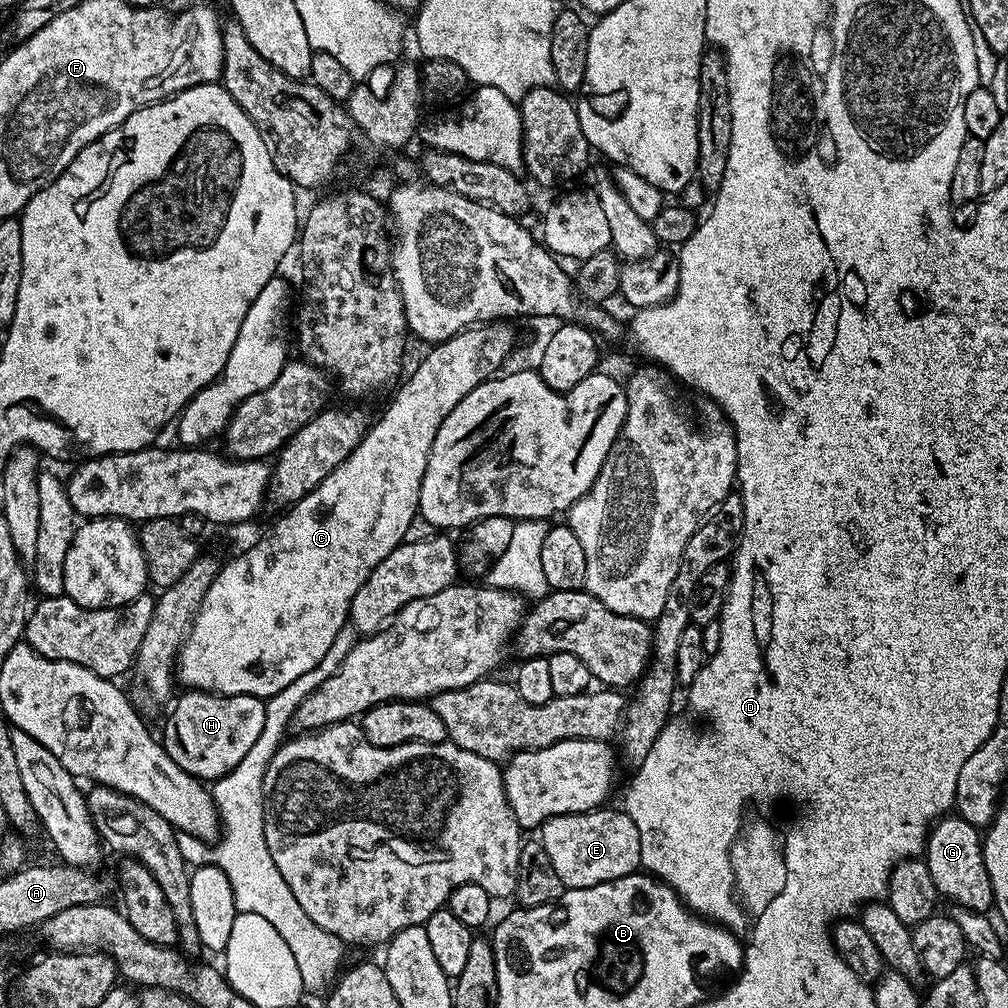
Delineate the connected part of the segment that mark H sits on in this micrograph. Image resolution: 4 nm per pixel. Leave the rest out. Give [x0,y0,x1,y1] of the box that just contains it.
[162,690,266,782]

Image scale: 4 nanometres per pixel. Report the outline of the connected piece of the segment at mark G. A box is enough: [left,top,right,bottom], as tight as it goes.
[922,814,994,913]

